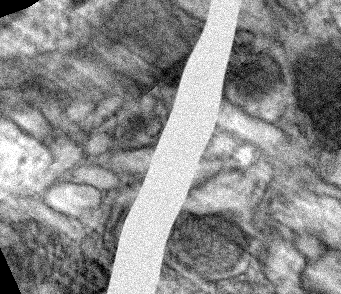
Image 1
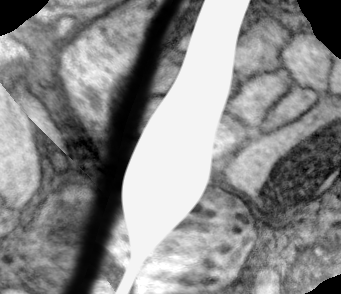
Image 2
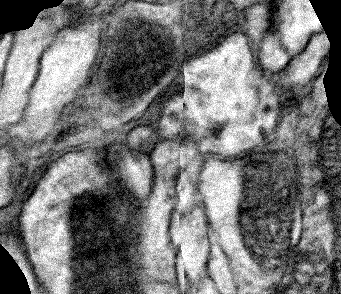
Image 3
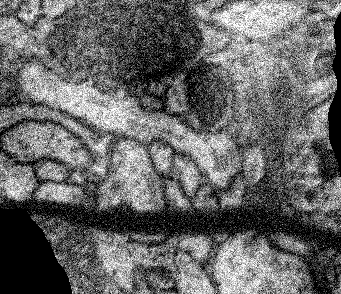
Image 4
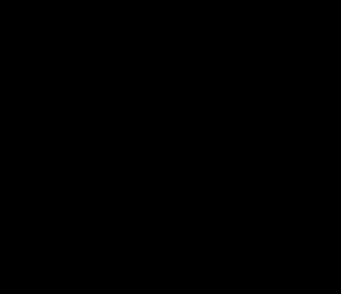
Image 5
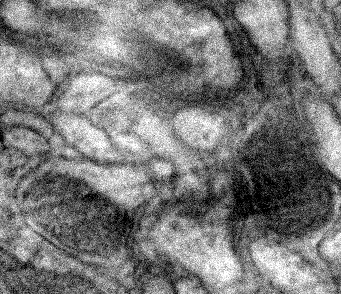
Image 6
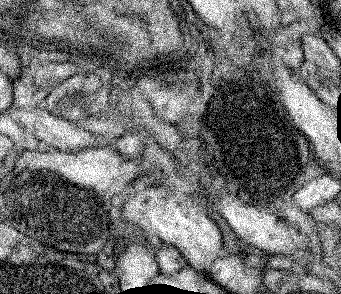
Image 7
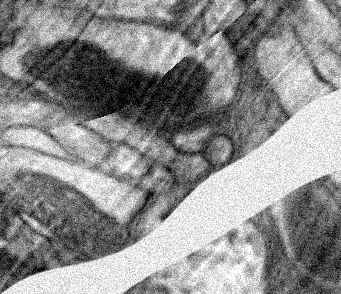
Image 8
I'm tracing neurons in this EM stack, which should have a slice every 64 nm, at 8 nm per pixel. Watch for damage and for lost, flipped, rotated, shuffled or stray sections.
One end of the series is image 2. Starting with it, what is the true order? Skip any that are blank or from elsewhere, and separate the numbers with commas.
2, 8, 3, 6, 7, 1, 4

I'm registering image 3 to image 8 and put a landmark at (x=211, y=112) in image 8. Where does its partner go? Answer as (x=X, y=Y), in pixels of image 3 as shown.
(x=110, y=166)

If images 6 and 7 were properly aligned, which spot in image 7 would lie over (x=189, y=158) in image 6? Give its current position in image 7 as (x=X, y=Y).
(x=150, y=132)

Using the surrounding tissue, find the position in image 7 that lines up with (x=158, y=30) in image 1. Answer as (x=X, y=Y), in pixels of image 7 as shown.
(x=164, y=19)

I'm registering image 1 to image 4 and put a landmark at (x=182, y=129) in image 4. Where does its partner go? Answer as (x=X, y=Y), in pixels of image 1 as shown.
(x=252, y=123)

